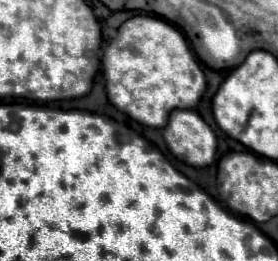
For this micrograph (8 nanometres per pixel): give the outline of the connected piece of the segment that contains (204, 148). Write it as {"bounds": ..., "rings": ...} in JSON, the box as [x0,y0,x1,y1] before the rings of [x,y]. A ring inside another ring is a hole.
{"bounds":[163,109,217,167],"rings":[[[175,109],[163,131],[169,151],[191,167],[207,167],[215,161],[217,139],[197,111]]]}

